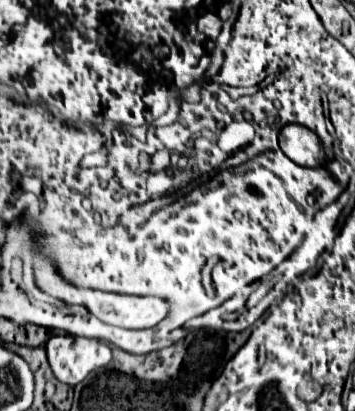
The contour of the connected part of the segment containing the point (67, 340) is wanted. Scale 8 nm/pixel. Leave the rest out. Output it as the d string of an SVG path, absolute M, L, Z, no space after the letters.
M52 336L46 342L46 350L54 376L68 386L76 386L92 370L102 368L112 360L106 342L86 336Z

